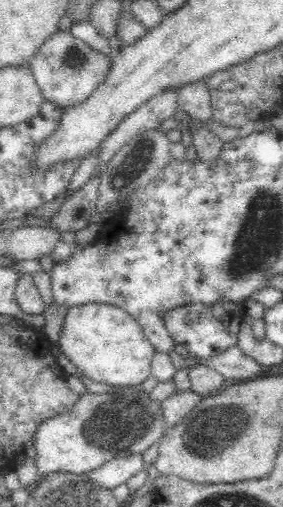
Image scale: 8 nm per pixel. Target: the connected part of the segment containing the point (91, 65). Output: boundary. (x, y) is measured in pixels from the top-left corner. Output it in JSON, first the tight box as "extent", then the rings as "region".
{"extent":[28,30,112,108],"region":[[[69,30],[52,34],[28,62],[43,98],[61,108],[88,100],[106,78],[111,64],[112,58],[104,57],[84,41],[72,37]]]}

